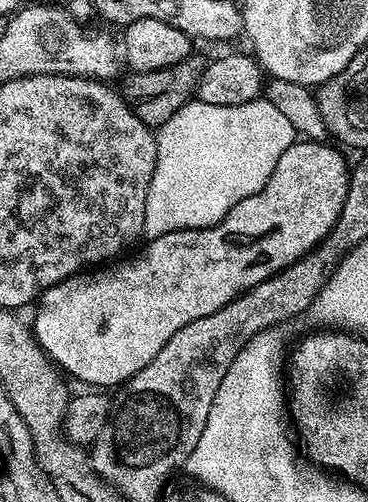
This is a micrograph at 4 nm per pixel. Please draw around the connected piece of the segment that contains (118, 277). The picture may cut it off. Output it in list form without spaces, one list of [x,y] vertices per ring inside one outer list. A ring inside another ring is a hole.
[[[295,140],[294,145],[288,147],[288,151],[284,151],[284,155],[280,155],[272,175],[268,175],[268,183],[264,183],[264,187],[260,187],[260,191],[256,191],[256,195],[248,195],[248,199],[240,199],[240,203],[236,203],[236,207],[232,207],[232,211],[228,211],[228,215],[224,215],[224,219],[220,223],[203,229],[168,231],[159,237],[149,238],[145,242],[146,249],[140,250],[135,257],[127,256],[122,259],[127,259],[127,261],[119,260],[118,266],[114,266],[114,263],[106,263],[93,271],[79,271],[68,279],[48,287],[43,291],[41,297],[37,298],[38,310],[34,313],[34,321],[32,320],[32,332],[38,346],[46,352],[47,357],[63,374],[83,381],[86,384],[83,386],[106,387],[102,385],[118,384],[121,386],[129,381],[132,375],[136,375],[136,371],[140,371],[144,367],[148,367],[148,363],[152,363],[152,359],[158,354],[160,347],[164,347],[164,343],[168,343],[168,339],[172,339],[172,335],[176,335],[176,331],[180,331],[180,327],[188,327],[188,323],[192,323],[196,319],[204,319],[204,315],[212,315],[212,311],[220,311],[220,307],[224,307],[229,301],[236,300],[239,295],[247,293],[252,287],[264,283],[264,279],[268,279],[279,273],[284,267],[296,263],[304,255],[313,253],[318,244],[329,235],[336,219],[340,219],[340,211],[344,207],[344,195],[348,195],[348,183],[350,182],[350,169],[348,164],[346,165],[345,155],[341,153],[343,150],[341,148],[338,148],[339,150],[332,149],[329,145],[331,144],[326,141]]]

